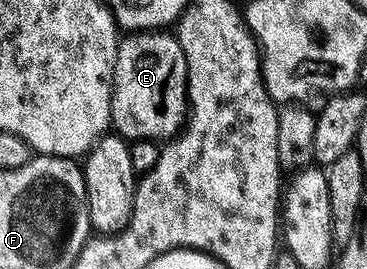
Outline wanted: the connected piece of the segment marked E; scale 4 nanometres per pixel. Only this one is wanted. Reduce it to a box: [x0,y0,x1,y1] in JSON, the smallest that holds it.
[110,30,188,142]

